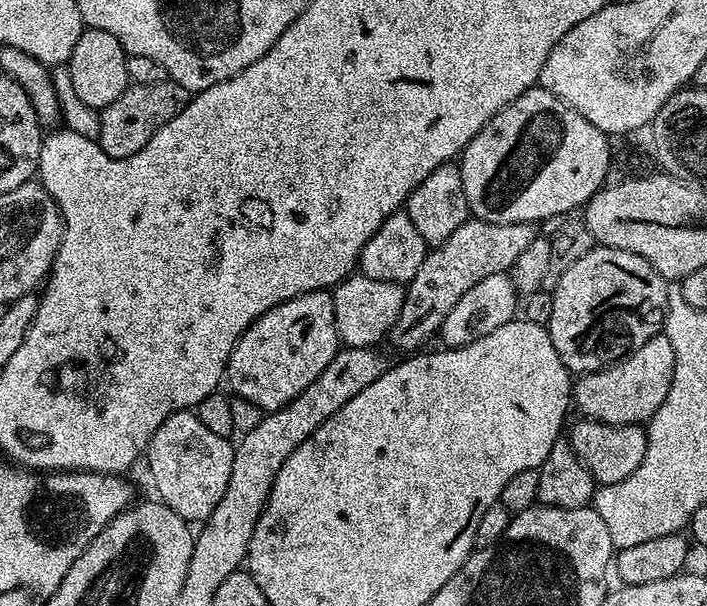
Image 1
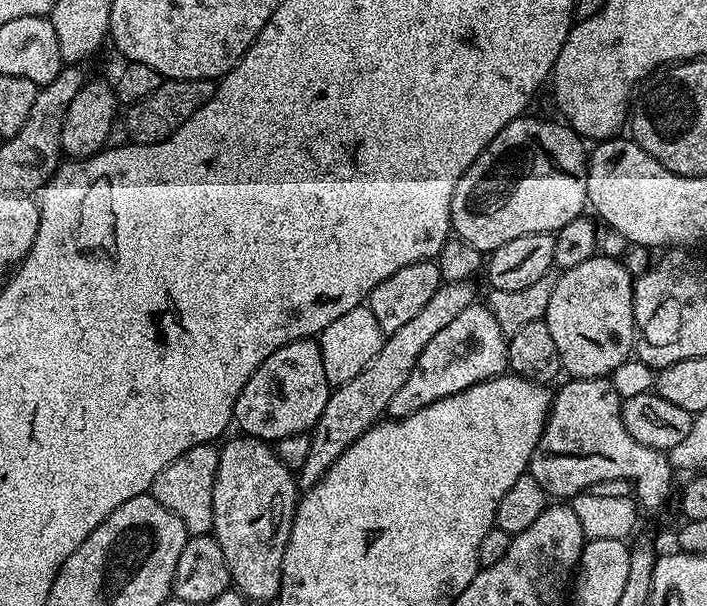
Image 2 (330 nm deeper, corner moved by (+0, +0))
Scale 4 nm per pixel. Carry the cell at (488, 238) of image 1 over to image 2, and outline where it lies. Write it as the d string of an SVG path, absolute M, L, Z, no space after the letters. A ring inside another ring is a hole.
M466 280L453 284L441 283L434 298L430 298L430 302L422 306L418 318L406 322L406 326L399 330L387 333L382 350L378 350L378 358L374 358L374 362L370 362L370 366L366 366L362 374L329 391L326 410L322 410L316 427L310 432L310 450L306 454L306 462L302 462L298 469L298 484L301 489L312 488L324 477L326 470L334 466L340 455L387 413L390 398L394 398L394 394L398 394L399 388L406 383L406 378L410 378L410 370L414 370L418 354L426 350L426 345L434 339L438 330L450 326L450 322L454 322L454 318L458 318L458 314L462 314L462 310L469 308L477 299L472 286Z

